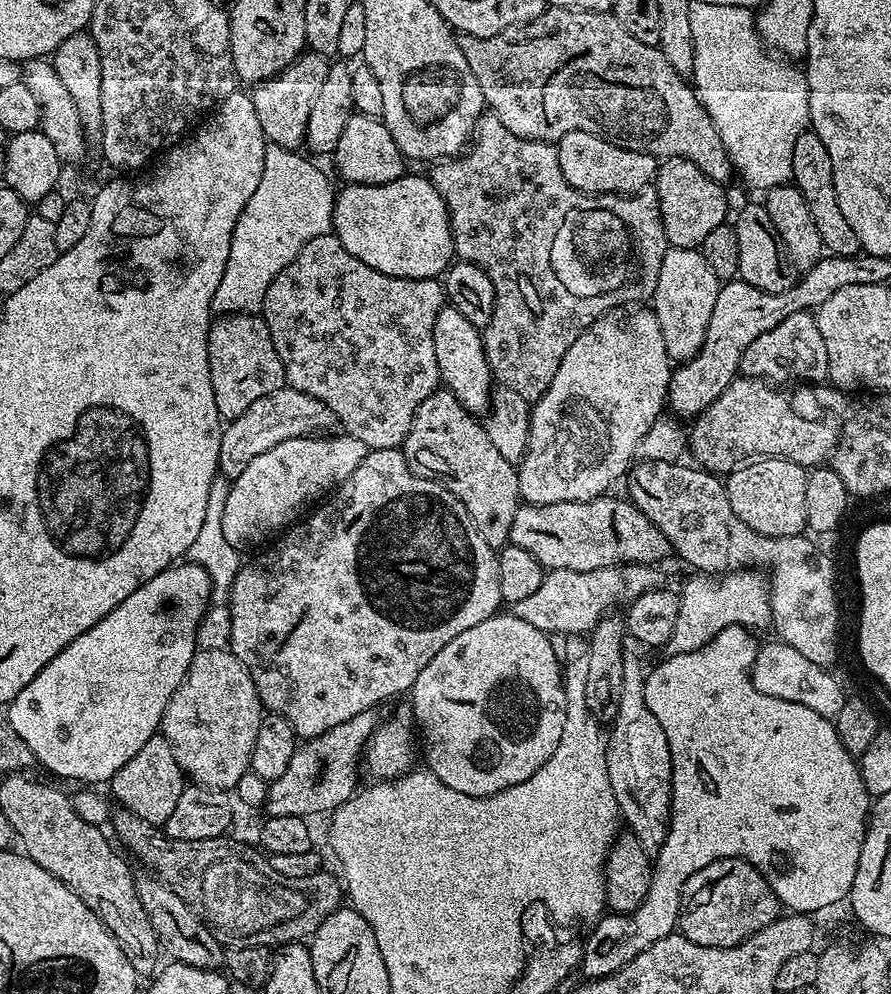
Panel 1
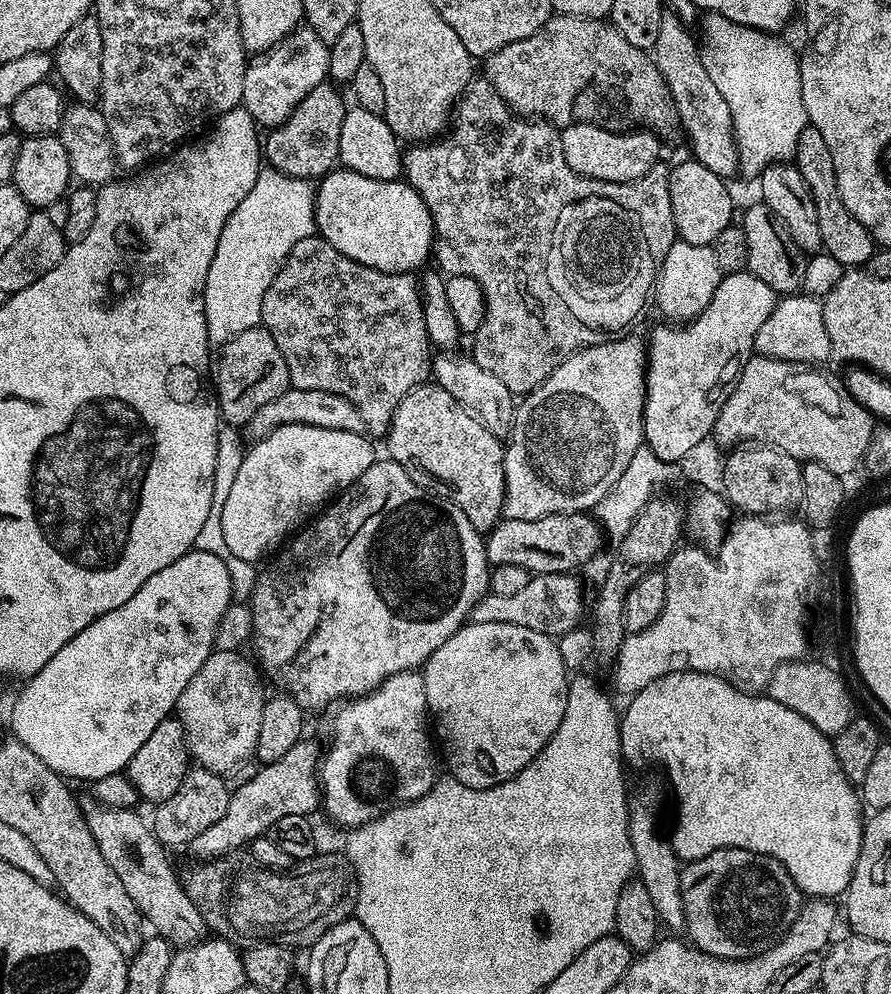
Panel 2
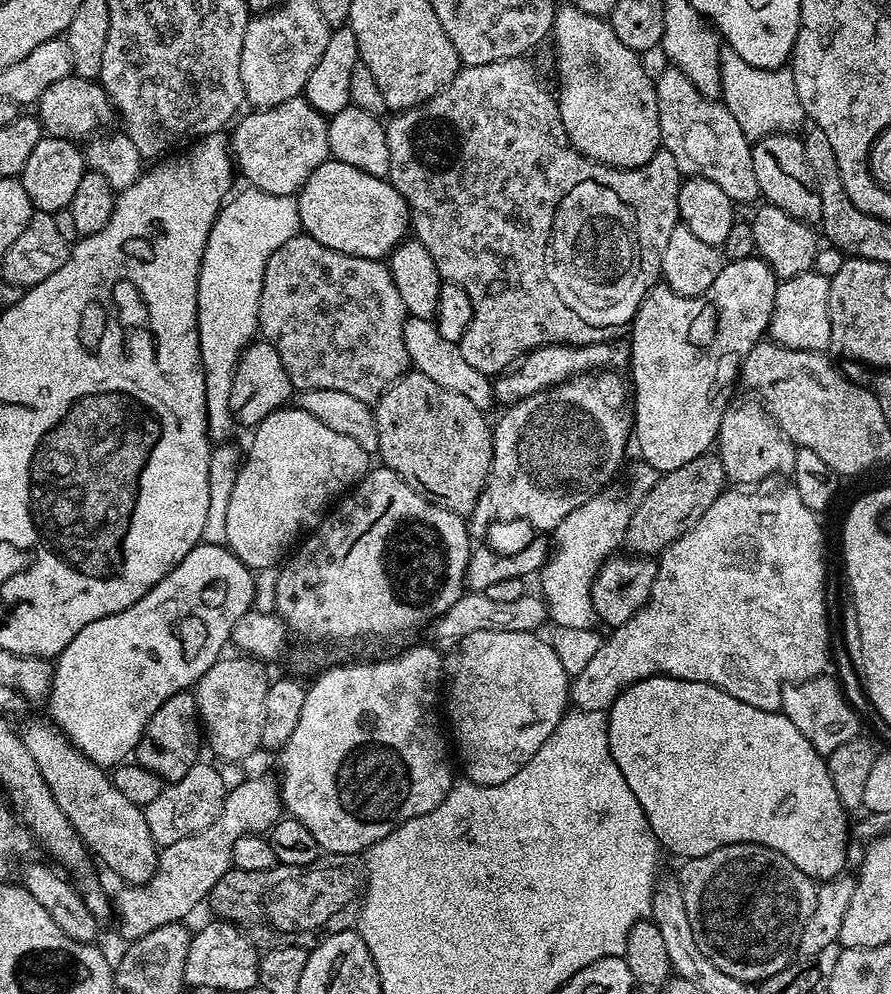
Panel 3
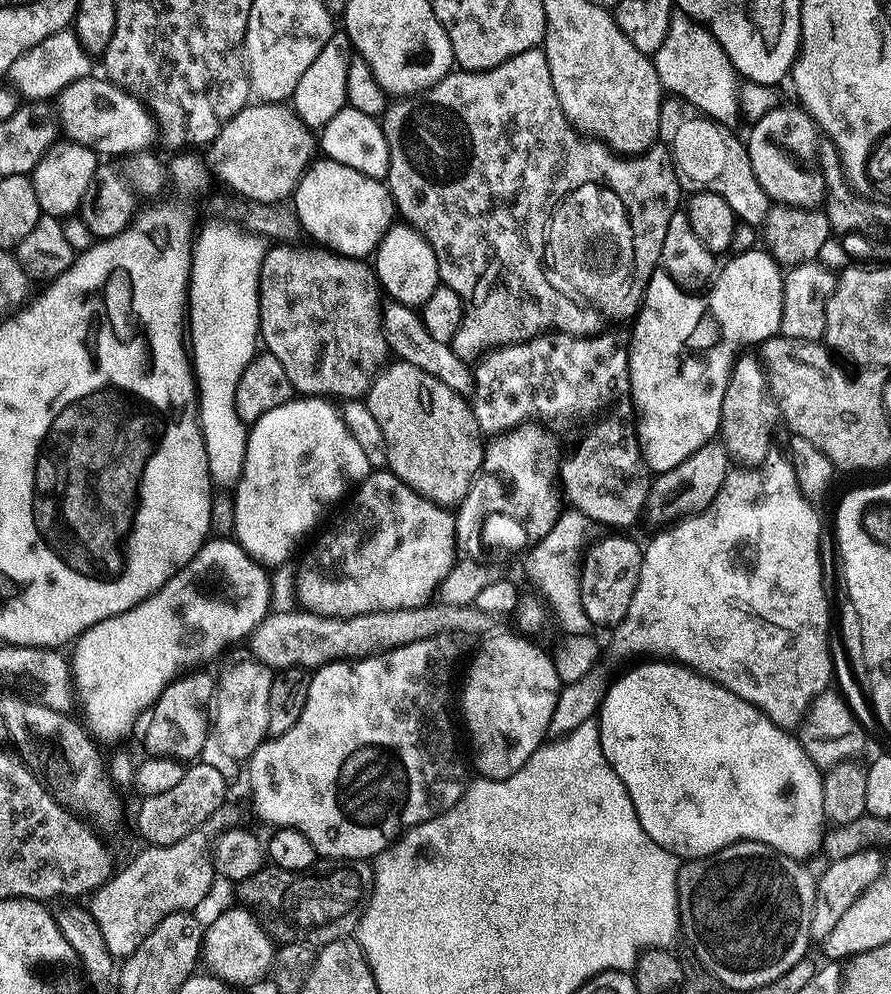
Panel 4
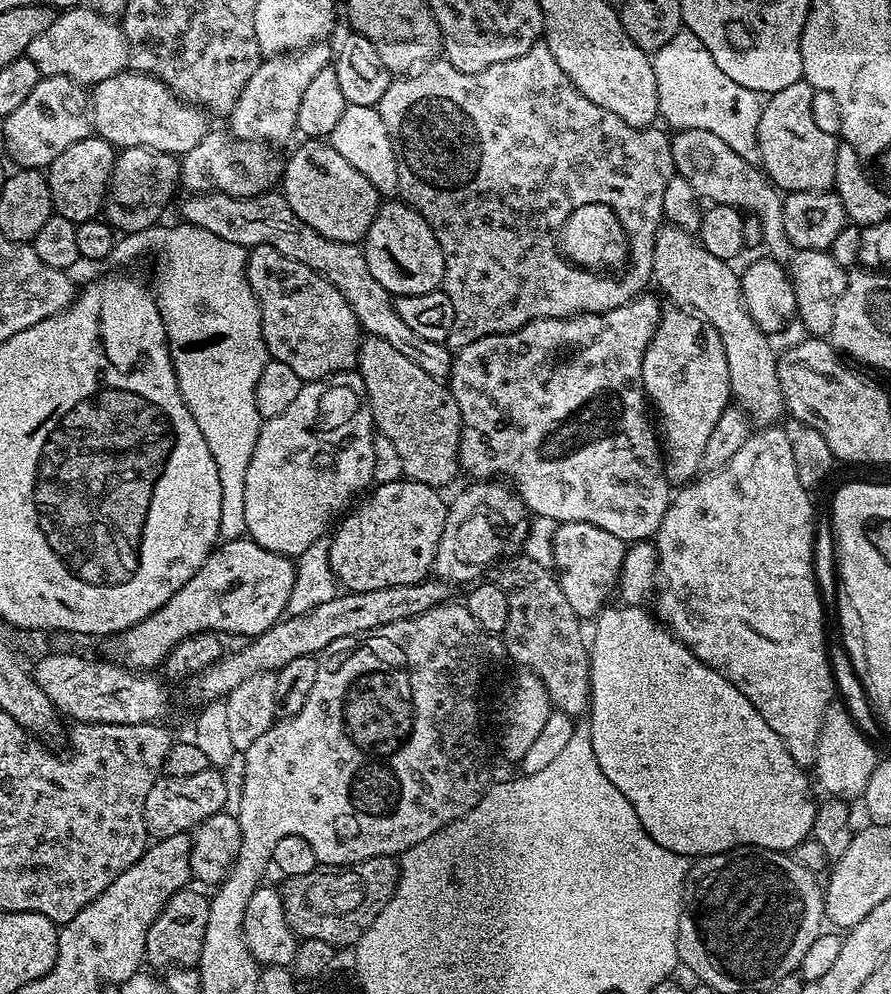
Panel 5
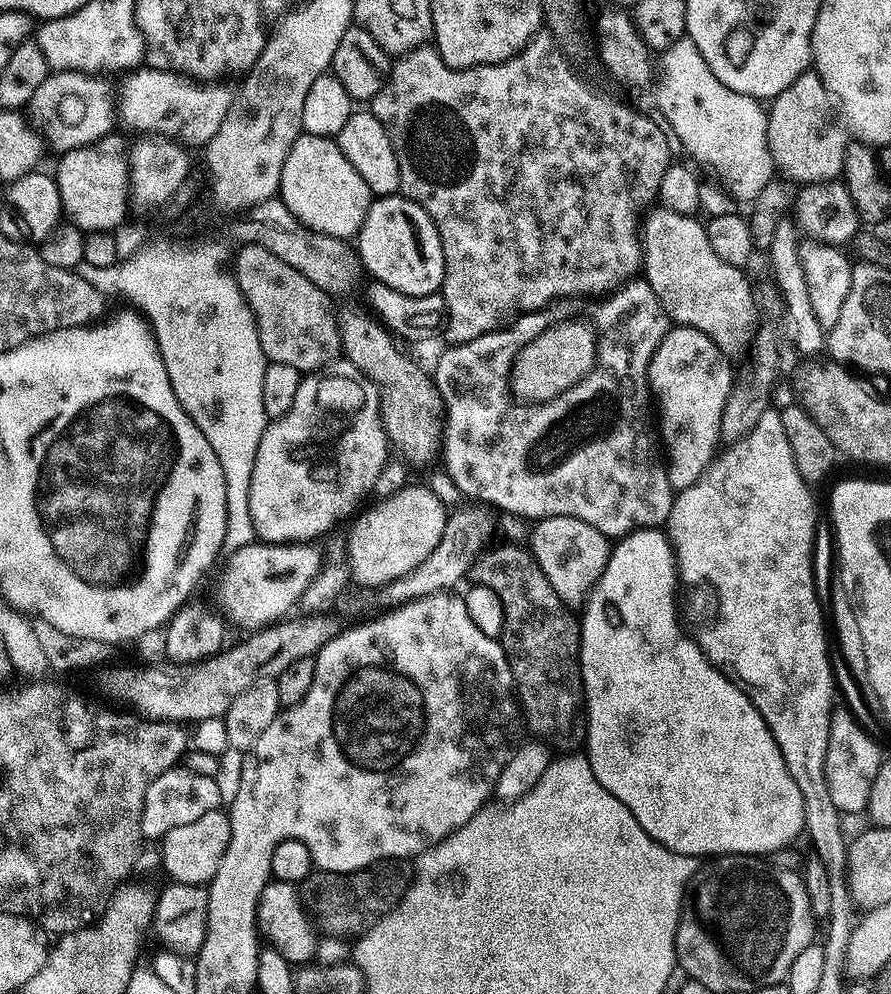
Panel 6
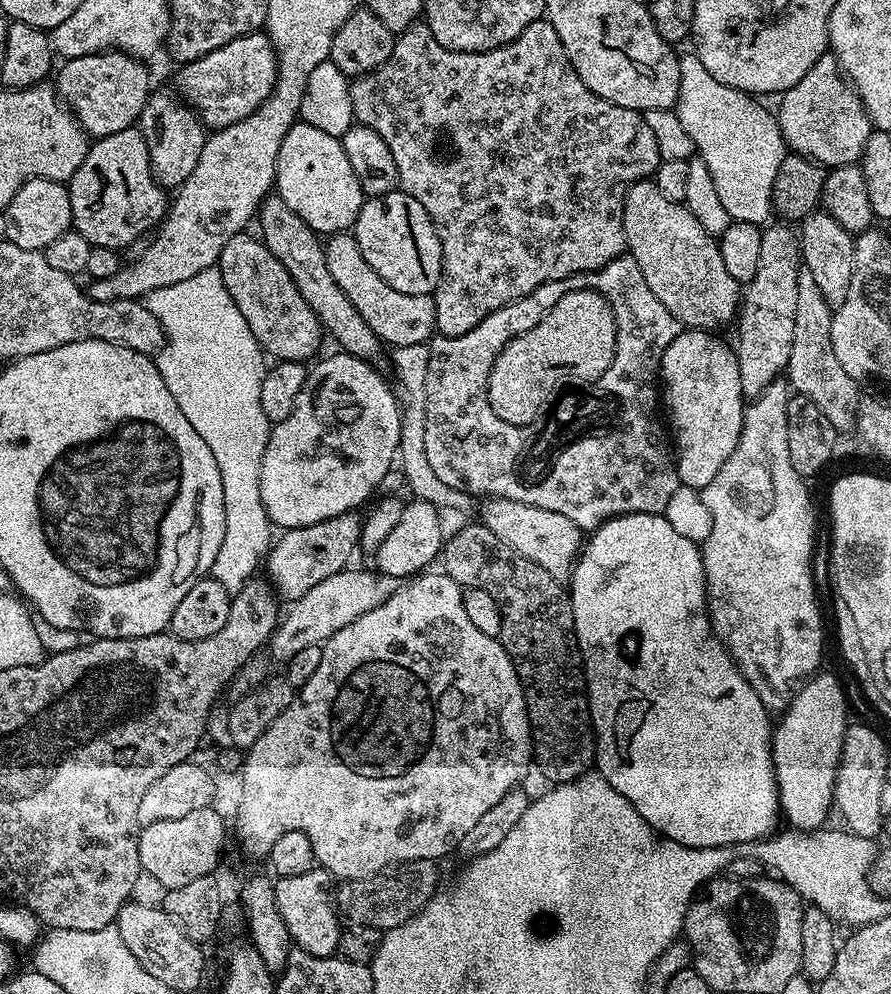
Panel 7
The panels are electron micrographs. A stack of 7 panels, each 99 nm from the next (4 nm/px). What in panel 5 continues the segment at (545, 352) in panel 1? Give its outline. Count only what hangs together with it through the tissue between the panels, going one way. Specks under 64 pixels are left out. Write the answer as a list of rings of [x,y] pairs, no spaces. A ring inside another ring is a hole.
[[[538,42],[530,50],[526,50],[526,54],[522,54],[522,58],[510,58],[510,62],[498,62],[498,66],[478,70],[478,74],[462,74],[462,70],[454,70],[454,66],[450,66],[447,60],[437,58],[431,64],[425,64],[411,74],[404,74],[393,79],[392,85],[386,90],[386,94],[382,94],[378,107],[382,123],[386,125],[386,134],[390,134],[390,146],[394,146],[394,162],[398,164],[399,199],[412,207],[418,214],[422,214],[422,218],[426,218],[426,222],[434,230],[434,238],[438,238],[438,246],[442,250],[442,258],[444,259],[442,290],[448,295],[450,302],[454,302],[454,326],[450,330],[446,341],[449,349],[459,350],[465,348],[470,346],[470,342],[478,342],[478,338],[501,336],[503,332],[517,332],[522,326],[542,318],[567,321],[571,317],[583,315],[584,312],[609,312],[611,308],[617,308],[626,302],[630,302],[647,289],[644,287],[650,284],[652,280],[656,233],[662,227],[662,217],[664,215],[662,198],[666,194],[666,182],[670,182],[670,178],[674,175],[674,158],[672,157],[672,142],[669,133],[660,126],[632,128],[626,122],[622,122],[622,118],[618,118],[616,114],[610,114],[602,106],[594,106],[594,102],[590,102],[588,98],[583,96],[566,78],[566,74],[562,74],[562,66],[558,66],[558,62],[554,62],[554,54],[550,54],[547,44]]]

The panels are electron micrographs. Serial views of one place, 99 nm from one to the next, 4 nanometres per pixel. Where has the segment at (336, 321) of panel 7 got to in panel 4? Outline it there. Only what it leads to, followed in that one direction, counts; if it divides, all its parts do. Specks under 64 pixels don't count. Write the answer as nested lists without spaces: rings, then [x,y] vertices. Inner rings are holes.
[[[399,358],[385,363],[376,373],[366,403],[378,426],[382,426],[392,473],[436,504],[459,505],[480,473],[486,447],[471,403],[461,393],[450,390],[446,382]]]

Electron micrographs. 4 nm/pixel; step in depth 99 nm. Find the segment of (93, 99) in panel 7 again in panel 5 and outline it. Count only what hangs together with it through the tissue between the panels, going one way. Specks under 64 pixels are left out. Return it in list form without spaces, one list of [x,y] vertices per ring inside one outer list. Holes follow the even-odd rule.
[[[46,76],[30,93],[30,98],[14,110],[14,114],[3,117],[4,148],[20,168],[47,169],[48,165],[74,142],[93,135],[90,115],[90,96],[85,85],[65,76]]]

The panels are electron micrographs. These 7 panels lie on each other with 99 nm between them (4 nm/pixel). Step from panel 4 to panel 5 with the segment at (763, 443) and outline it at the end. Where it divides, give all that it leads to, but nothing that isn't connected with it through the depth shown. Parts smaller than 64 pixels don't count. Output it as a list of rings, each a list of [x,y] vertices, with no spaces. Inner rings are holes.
[[[664,226],[656,233],[652,263],[654,284],[672,299],[675,307],[700,316],[714,326],[726,354],[731,399],[735,407],[757,429],[771,428],[786,412],[776,373],[778,352],[768,341],[771,340],[769,333],[762,331],[750,318],[740,292],[740,276],[732,267],[729,261],[714,258],[714,254],[710,254],[710,250],[706,250],[695,235],[681,228]]]

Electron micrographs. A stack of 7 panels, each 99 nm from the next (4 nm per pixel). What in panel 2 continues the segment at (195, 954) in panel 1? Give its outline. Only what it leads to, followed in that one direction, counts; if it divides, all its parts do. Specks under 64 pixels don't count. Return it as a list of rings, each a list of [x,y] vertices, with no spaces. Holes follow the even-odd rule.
[[[91,798],[81,799],[80,808],[84,812],[86,826],[90,826],[90,834],[94,834],[94,842],[98,842],[98,850],[102,850],[102,858],[106,858],[114,874],[118,874],[126,894],[134,898],[137,910],[147,921],[150,920],[153,931],[178,948],[199,943],[208,932],[205,920],[187,896],[181,877],[176,877],[168,861],[169,853],[152,833],[151,823],[145,817],[143,820],[139,811],[111,808]]]

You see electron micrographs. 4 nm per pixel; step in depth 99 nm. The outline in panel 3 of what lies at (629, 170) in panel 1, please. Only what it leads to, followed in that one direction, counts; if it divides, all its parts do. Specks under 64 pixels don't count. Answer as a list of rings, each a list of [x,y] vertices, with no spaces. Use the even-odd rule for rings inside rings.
[[[571,2],[556,9],[550,33],[551,43],[556,43],[556,72],[560,75],[558,103],[562,126],[568,140],[586,158],[608,164],[612,168],[640,168],[654,154],[661,151],[658,126],[658,94],[655,79],[644,69],[641,53],[622,46],[618,34],[605,17],[586,14]]]

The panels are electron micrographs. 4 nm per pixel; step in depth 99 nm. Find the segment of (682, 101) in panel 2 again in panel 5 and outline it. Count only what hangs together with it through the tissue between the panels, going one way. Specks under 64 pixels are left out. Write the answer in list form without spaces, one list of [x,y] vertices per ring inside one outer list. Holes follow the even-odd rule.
[[[679,129],[671,137],[675,175],[686,178],[701,201],[709,205],[725,204],[741,212],[756,216],[762,222],[763,247],[773,260],[787,261],[794,249],[786,238],[786,226],[782,226],[781,193],[759,167],[730,150],[720,138],[704,130]]]

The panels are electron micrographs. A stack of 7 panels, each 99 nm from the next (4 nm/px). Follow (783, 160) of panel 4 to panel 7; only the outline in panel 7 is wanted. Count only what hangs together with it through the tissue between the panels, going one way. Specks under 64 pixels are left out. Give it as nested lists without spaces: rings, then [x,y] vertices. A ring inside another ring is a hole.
[[[831,51],[822,54],[810,70],[806,70],[802,82],[790,86],[779,97],[780,133],[795,155],[814,160],[831,170],[843,164],[854,164],[864,155],[866,138],[874,131],[872,120],[864,110],[860,95],[840,71],[840,63]]]

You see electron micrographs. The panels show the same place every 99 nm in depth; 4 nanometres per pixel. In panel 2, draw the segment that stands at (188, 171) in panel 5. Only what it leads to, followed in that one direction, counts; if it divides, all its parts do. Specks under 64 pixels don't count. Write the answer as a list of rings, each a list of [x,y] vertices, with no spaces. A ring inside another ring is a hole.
[[[328,82],[314,86],[314,90],[298,102],[290,118],[263,137],[262,156],[271,167],[287,176],[310,181],[327,176],[337,167],[340,158],[338,141],[342,138],[342,118],[346,111],[346,103],[339,90]]]

